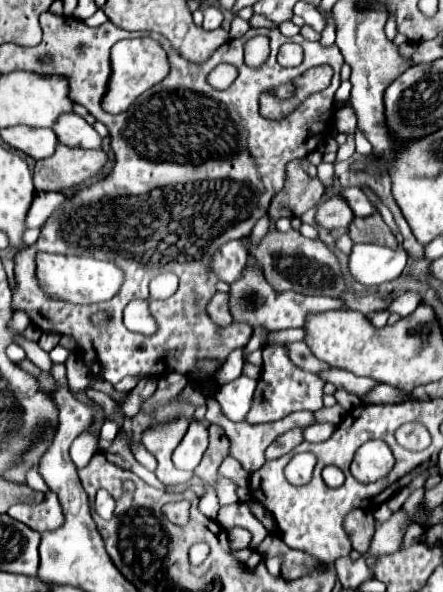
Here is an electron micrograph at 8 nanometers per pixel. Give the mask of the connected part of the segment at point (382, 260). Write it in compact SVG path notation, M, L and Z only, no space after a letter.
M356 243L352 245L348 259L348 273L354 281L362 285L382 285L400 277L406 267L406 251L402 247L388 249L374 243Z

